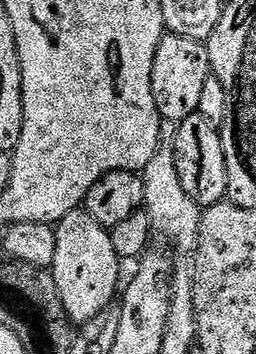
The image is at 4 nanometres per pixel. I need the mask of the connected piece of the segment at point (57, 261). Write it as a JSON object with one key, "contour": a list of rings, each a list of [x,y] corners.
{"contour":[[[83,209],[70,212],[55,223],[54,229],[56,247],[50,273],[58,288],[60,302],[73,324],[92,322],[99,314],[104,314],[111,308],[112,301],[113,306],[117,301],[121,289],[122,259],[114,252],[111,233],[98,225]]]}

